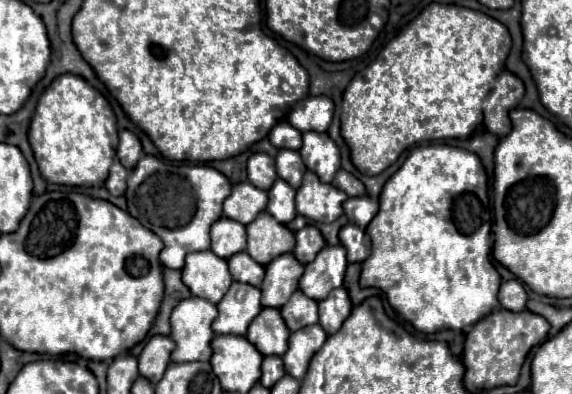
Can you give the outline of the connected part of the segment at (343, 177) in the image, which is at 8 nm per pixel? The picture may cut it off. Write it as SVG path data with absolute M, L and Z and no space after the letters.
M342 168L336 172L336 178L332 180L332 184L338 190L344 190L348 196L364 196L366 194L364 184L354 174L350 174L348 170L342 170Z

